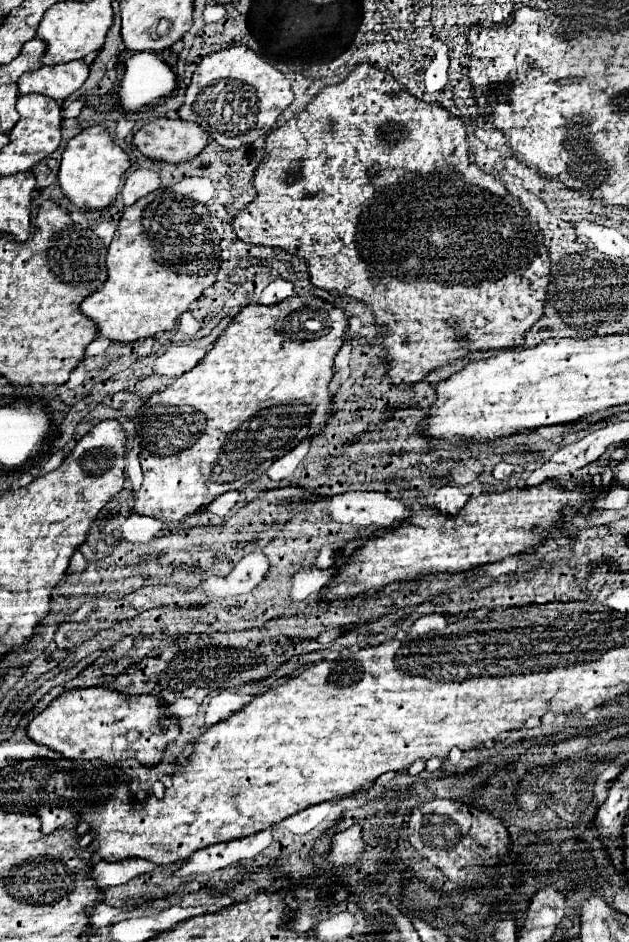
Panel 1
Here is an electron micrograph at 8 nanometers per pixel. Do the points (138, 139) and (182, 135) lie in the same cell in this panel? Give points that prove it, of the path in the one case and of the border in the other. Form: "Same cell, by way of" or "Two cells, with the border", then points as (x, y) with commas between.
Same cell, by way of (180, 136)

